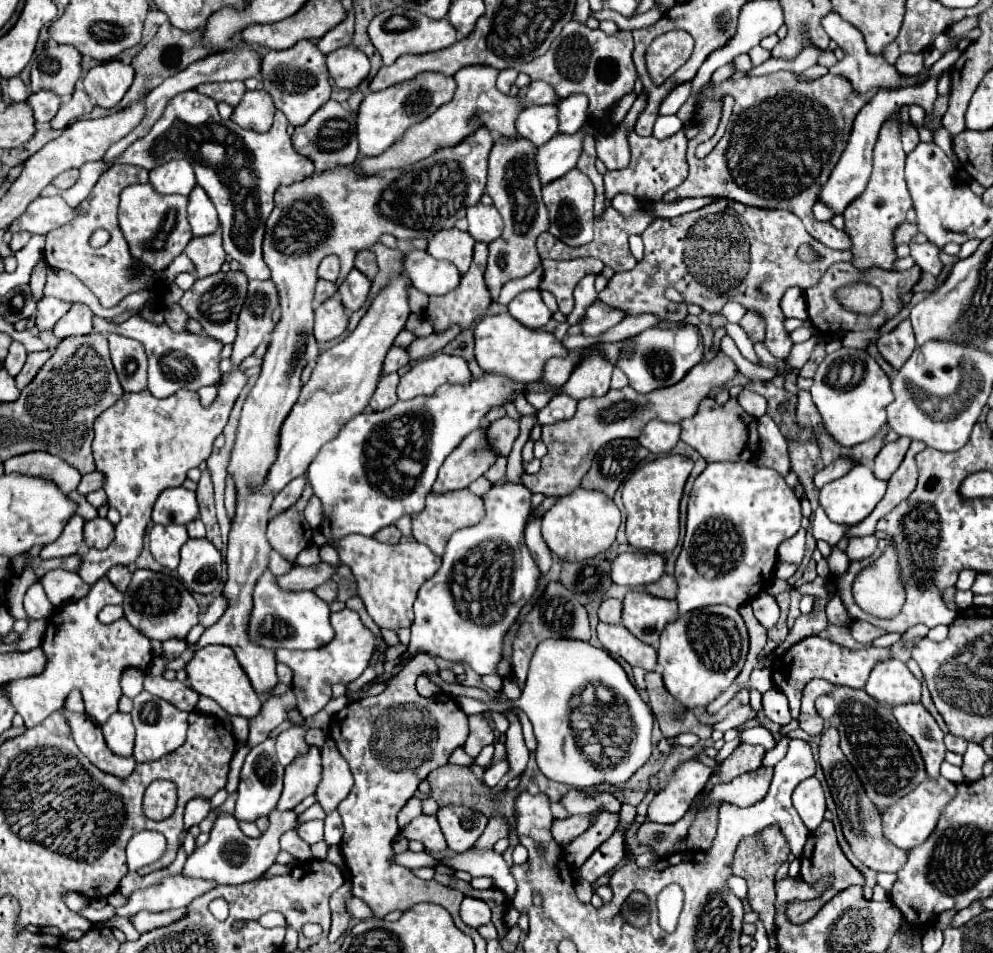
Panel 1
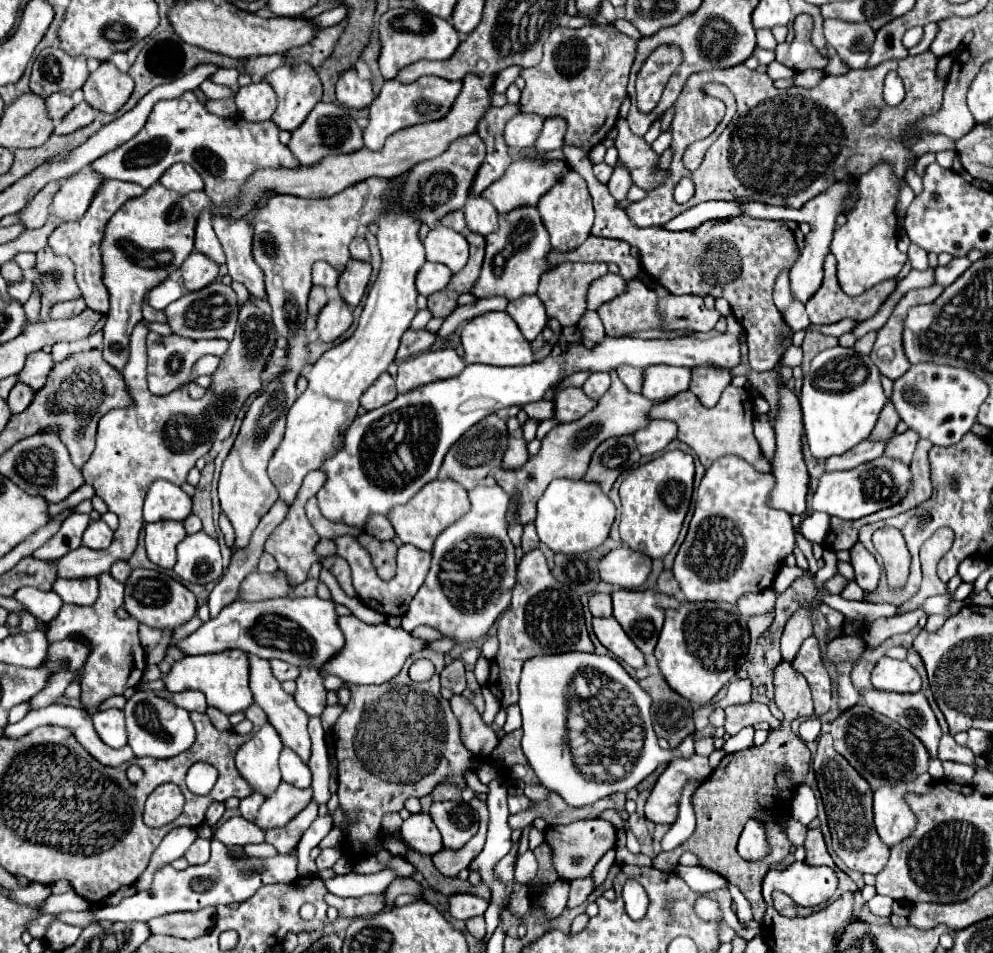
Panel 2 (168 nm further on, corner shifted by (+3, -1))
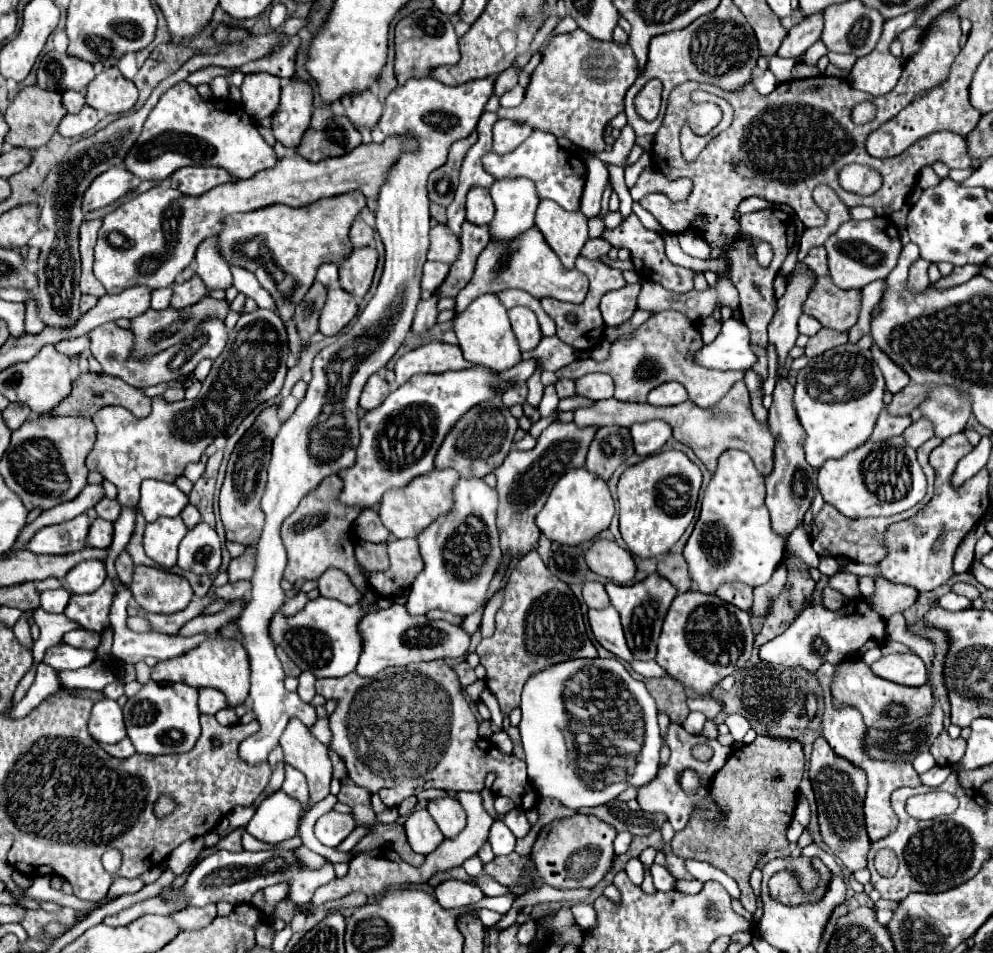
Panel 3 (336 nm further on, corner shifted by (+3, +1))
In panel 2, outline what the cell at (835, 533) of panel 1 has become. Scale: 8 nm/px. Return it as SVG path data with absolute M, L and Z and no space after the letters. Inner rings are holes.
M814 511L812 515L808 515L808 517L802 521L802 527L800 527L800 529L802 529L802 535L804 535L810 543L824 545L824 539L826 539L828 529L830 529L830 515Z

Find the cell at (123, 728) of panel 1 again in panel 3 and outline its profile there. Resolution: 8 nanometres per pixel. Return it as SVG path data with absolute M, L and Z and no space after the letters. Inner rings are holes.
M96 701L88 721L88 731L98 743L118 743L126 737L122 709L116 701Z

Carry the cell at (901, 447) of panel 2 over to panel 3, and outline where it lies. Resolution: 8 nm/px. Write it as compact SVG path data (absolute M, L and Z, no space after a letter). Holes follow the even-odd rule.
M918 419L916 423L912 423L906 431L904 431L904 439L910 447L918 449L922 443L926 443L928 439L932 439L934 433L932 433L932 423L928 419Z

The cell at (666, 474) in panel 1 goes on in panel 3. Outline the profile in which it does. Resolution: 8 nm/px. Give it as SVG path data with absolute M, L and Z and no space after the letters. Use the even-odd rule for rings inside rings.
M662 451L630 465L618 481L620 533L628 551L638 557L658 557L682 537L696 515L702 471L682 451Z

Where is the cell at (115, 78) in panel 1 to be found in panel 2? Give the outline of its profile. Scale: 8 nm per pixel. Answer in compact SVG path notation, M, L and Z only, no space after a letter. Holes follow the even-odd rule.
M104 61L94 73L90 73L82 87L84 99L104 113L116 113L128 101L132 89L132 77L122 73L112 61Z

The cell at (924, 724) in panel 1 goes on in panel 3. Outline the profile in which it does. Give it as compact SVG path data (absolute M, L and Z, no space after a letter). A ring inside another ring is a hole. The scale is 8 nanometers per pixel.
M848 659L838 665L834 673L834 681L830 685L832 691L832 705L836 709L854 707L862 713L866 727L876 729L898 729L902 723L910 723L932 709L932 691L928 685L922 687L904 687L892 681L886 681L872 673L872 669L862 663L862 659Z

